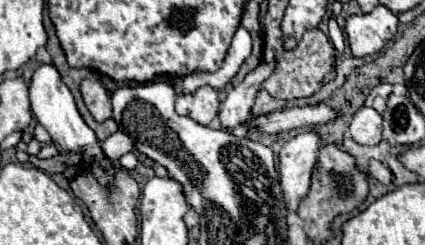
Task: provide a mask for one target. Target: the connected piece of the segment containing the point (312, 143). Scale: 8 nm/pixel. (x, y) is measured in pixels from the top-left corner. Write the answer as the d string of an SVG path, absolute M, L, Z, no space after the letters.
M303 132L287 140L279 152L279 184L287 200L287 212L295 212L309 192L309 178L317 162L321 142L315 132Z

